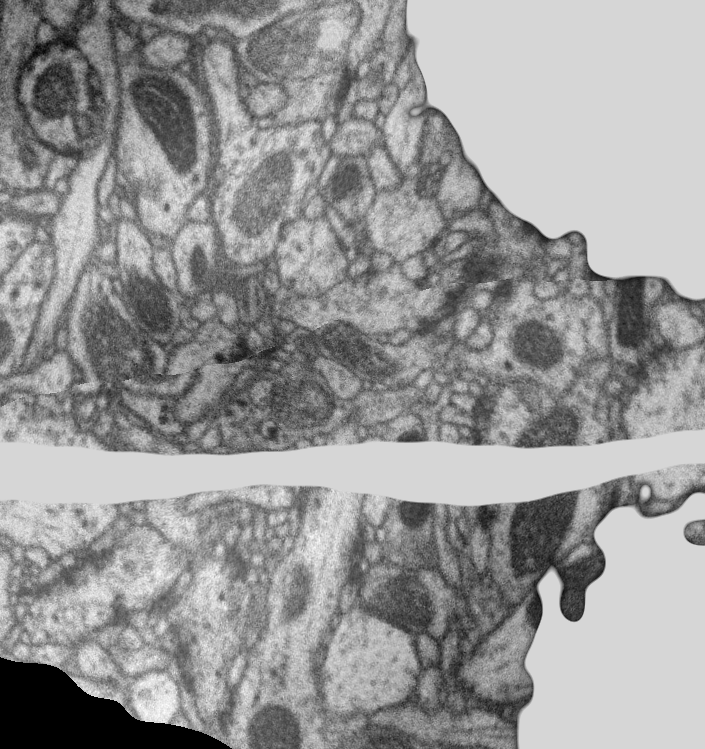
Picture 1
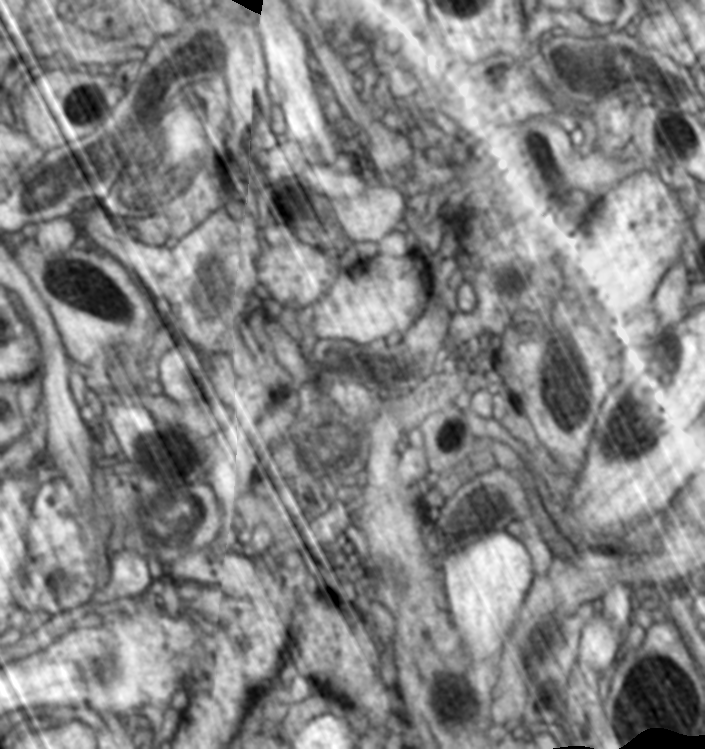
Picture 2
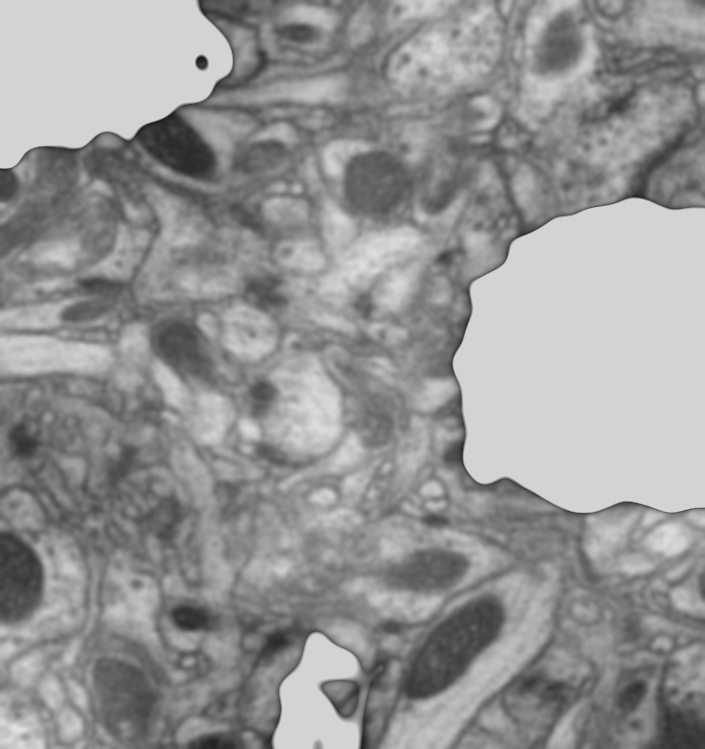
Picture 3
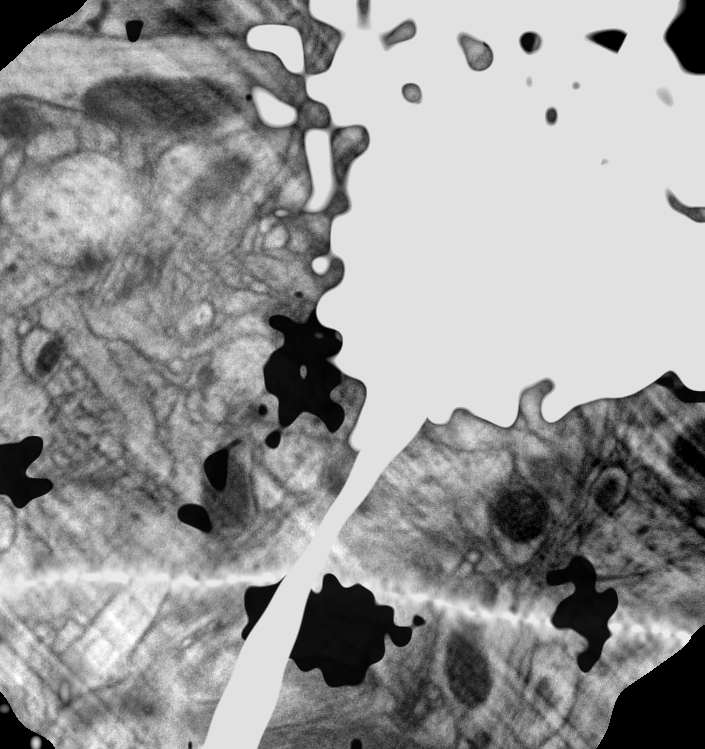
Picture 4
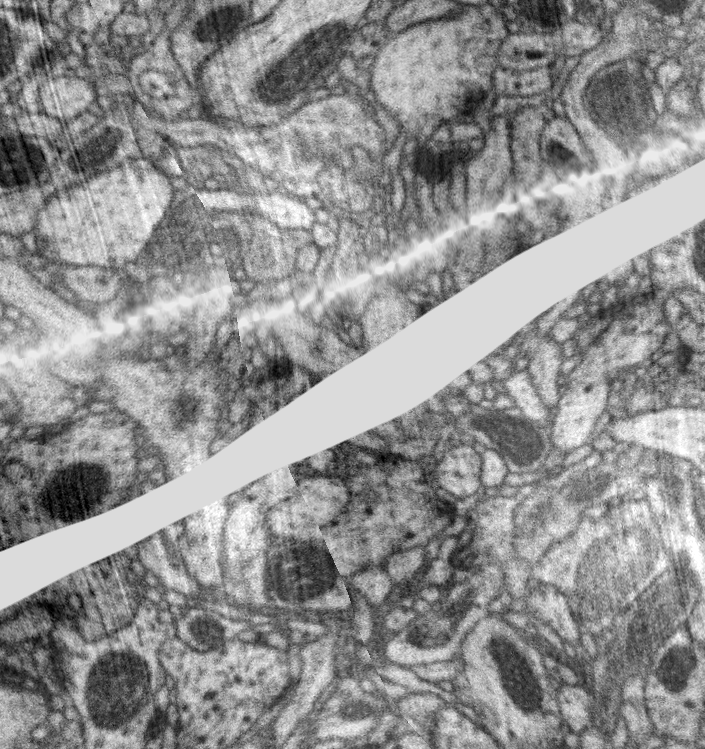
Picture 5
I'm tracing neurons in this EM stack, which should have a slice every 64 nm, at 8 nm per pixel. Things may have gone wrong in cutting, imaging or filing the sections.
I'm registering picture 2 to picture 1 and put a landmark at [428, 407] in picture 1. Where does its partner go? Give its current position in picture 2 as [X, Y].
[454, 387]

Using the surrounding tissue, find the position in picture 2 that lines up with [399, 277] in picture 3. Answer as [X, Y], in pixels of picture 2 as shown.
[261, 430]

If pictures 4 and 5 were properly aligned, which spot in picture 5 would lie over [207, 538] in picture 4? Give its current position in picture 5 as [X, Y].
[553, 453]

